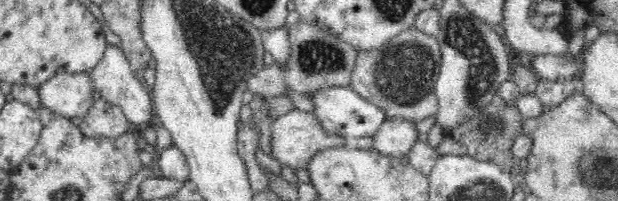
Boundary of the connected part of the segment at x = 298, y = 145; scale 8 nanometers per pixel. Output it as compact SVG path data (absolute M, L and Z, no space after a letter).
M295 108L273 119L273 154L281 164L287 164L293 169L305 167L310 156L317 154L319 150L335 146L341 147L345 143L344 138L331 137L330 134L327 134L313 113Z

